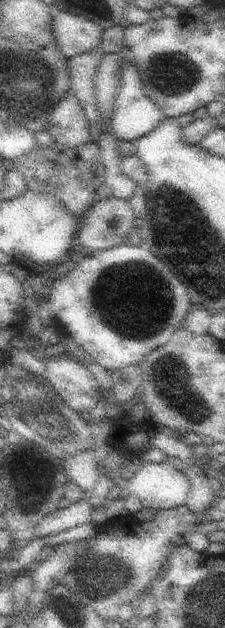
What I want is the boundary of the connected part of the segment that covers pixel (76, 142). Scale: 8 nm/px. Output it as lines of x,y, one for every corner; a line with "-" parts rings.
72,91
53,106
46,129
54,138
54,142
69,148
81,148
91,140
88,120
81,102

